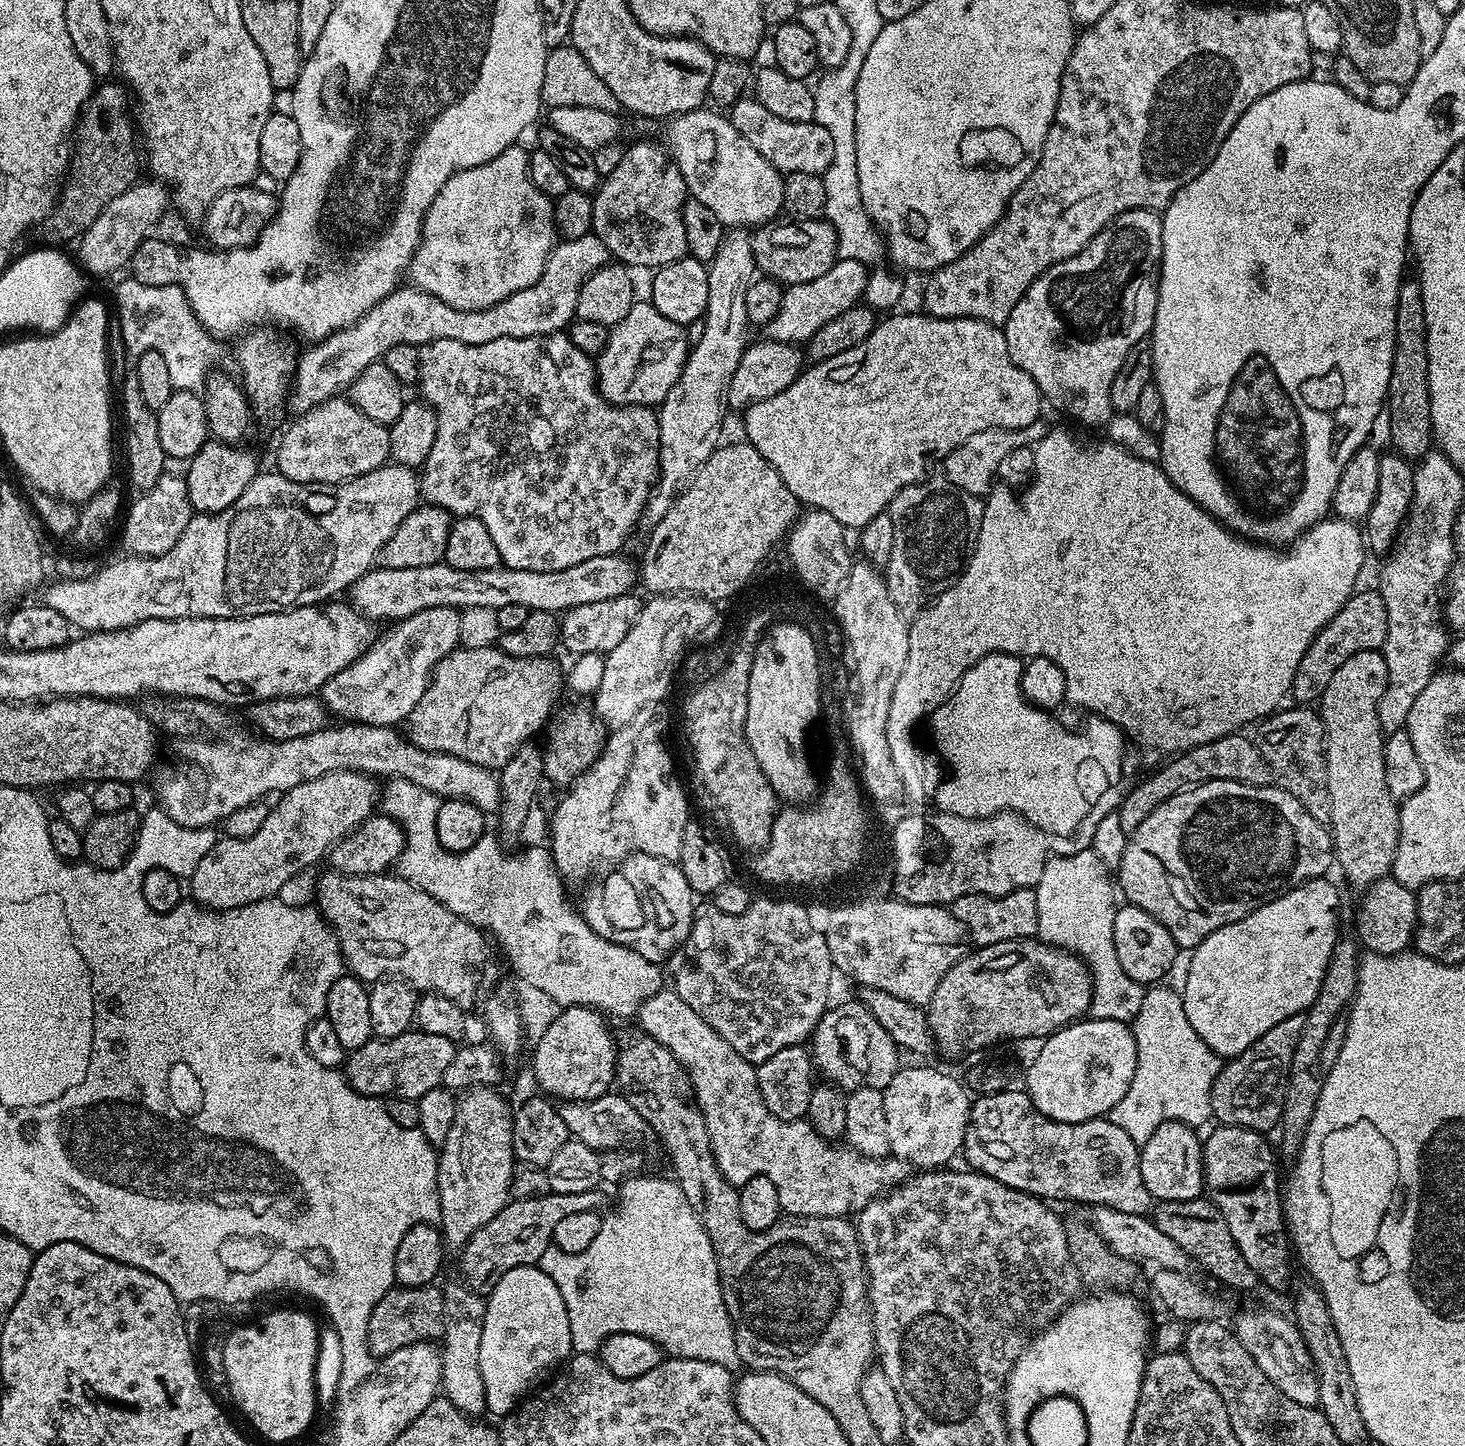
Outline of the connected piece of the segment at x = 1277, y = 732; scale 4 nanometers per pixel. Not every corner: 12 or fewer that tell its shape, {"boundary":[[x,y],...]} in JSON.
{"boundary":[[1285,707],[1254,739],[1275,787],[1318,823],[1330,818],[1324,723]]}

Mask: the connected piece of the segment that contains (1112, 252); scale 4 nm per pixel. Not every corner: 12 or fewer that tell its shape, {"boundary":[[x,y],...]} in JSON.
{"boundary":[[1151,208],[1047,268],[1002,325],[1041,397],[1096,428],[1151,333]]}

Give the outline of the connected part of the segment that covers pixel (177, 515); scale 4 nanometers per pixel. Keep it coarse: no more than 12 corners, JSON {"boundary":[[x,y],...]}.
{"boundary":[[165,474],[127,505],[124,544],[161,556],[192,521],[188,481]]}

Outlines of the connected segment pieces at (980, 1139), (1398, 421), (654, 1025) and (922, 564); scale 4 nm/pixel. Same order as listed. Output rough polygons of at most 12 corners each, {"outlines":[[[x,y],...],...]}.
{"outlines":[[[1027,1091],[971,1101],[969,1169],[1045,1202],[1140,1215],[1140,1146]],[[1419,279],[1398,290],[1386,401],[1393,451],[1431,451],[1426,310]],[[674,990],[638,1011],[692,1081],[720,1173],[781,1213],[859,1214],[909,1165],[764,1104],[746,1062]],[[949,480],[906,486],[886,579],[915,618],[956,583],[984,500]]]}

